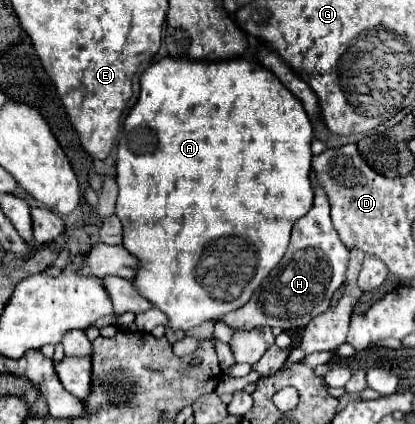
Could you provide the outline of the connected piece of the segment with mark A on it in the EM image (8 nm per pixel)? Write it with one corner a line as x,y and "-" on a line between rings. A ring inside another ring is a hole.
164,58
142,74
140,78
140,98
136,106
124,120
124,132
118,140
116,149
116,182
118,185
118,204
116,216
124,226
124,246
130,254
138,258
138,270
134,276
134,288
162,310
168,318
168,328
172,330
190,330
206,320
218,320
220,316
242,308
250,300
252,292
262,284
270,270
282,260
288,242
290,230
298,218
302,218
314,202
314,190
310,184
310,142
312,142
312,124
302,102
264,66
248,62
244,58
230,60
174,60

